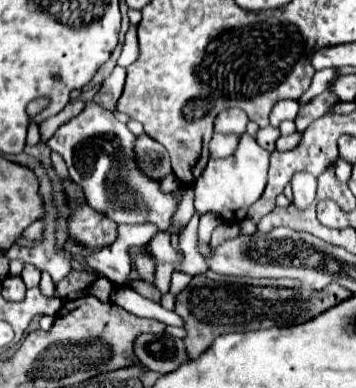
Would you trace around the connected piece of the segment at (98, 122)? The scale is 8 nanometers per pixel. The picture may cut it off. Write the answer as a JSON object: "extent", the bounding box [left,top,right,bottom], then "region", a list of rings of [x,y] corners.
{"extent":[47,101,177,229],"region":[[[89,101],[77,117],[57,129],[57,133],[47,141],[47,147],[65,159],[71,179],[83,187],[83,193],[95,211],[105,213],[115,223],[153,221],[159,229],[169,229],[169,219],[177,201],[169,193],[161,193],[159,183],[147,179],[137,169],[133,137],[135,135],[127,129],[127,125],[119,123],[111,111]]]}

